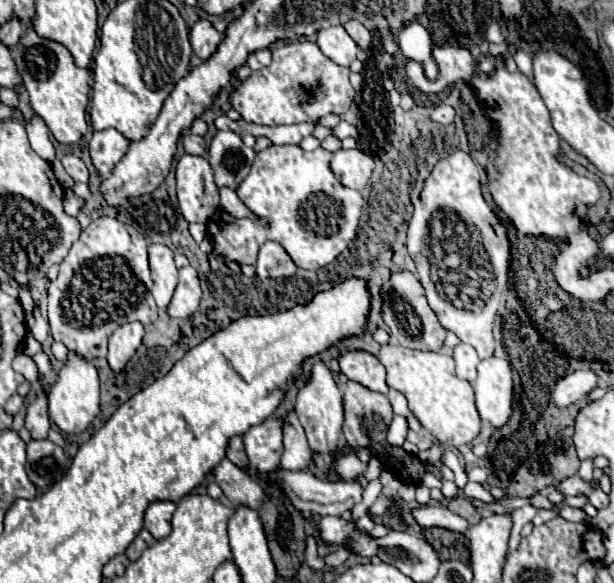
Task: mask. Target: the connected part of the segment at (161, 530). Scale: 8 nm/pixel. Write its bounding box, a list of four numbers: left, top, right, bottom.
[145,501,177,539]

